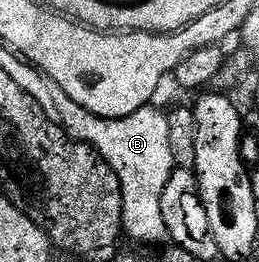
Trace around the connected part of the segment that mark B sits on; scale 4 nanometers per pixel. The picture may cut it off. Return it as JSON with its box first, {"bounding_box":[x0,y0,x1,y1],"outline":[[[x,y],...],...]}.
{"bounding_box":[49,87,177,245],"outline":[[[51,87],[49,94],[57,107],[58,124],[63,126],[67,136],[96,149],[105,159],[107,169],[119,181],[119,191],[123,196],[124,234],[147,245],[154,241],[166,242],[168,236],[165,219],[161,219],[161,195],[165,183],[169,183],[177,168],[169,139],[168,114],[156,107],[148,107],[126,115],[100,115],[73,103],[65,91]]]}

